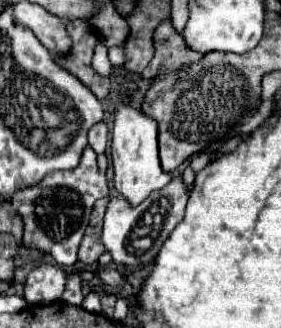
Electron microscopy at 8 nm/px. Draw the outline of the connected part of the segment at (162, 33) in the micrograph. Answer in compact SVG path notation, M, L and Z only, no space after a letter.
M171 22L161 24L154 32L153 46L154 57L142 72L142 77L148 80L156 77L163 67L177 70L201 59L201 54L185 46L180 33L173 32Z

